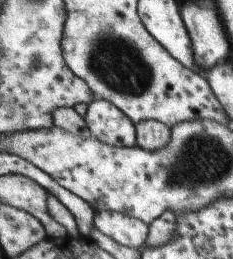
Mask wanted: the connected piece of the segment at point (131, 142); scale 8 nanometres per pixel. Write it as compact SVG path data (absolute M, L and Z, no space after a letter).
M96 99L85 117L94 137L114 147L136 147L135 123L108 99Z

